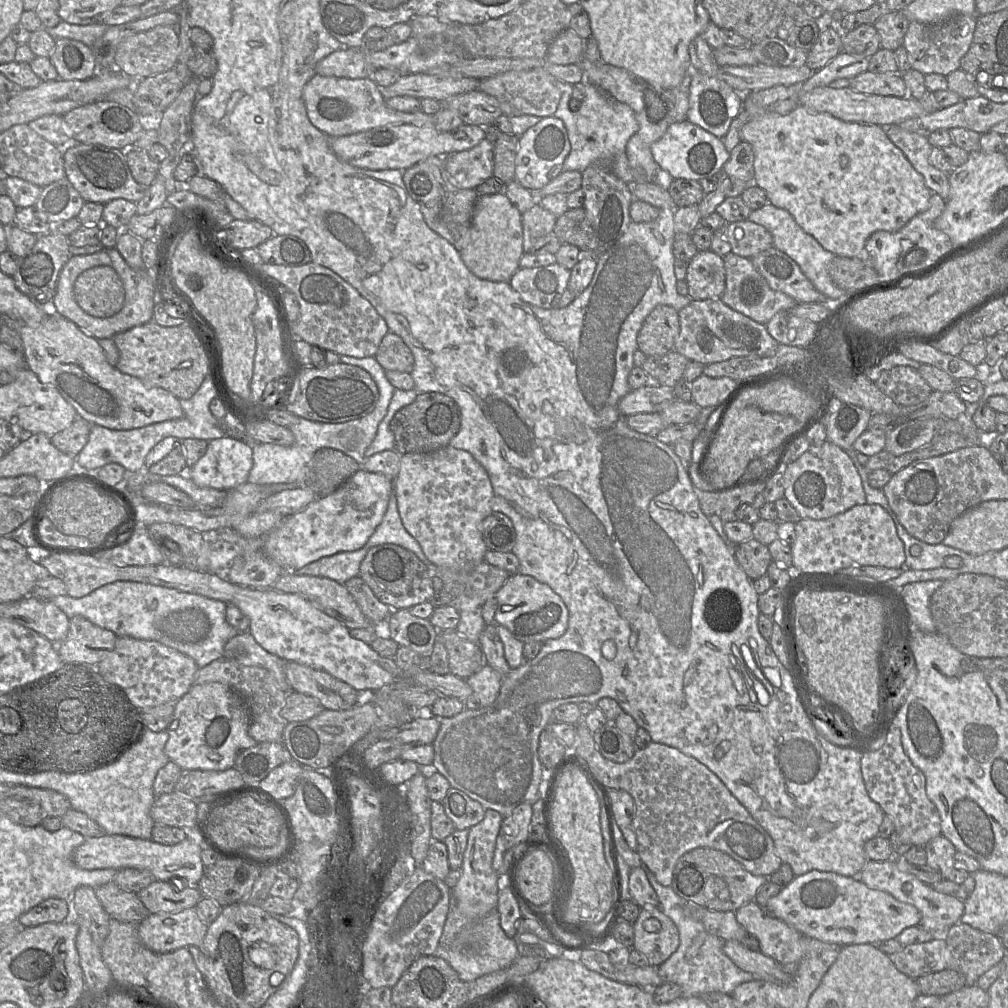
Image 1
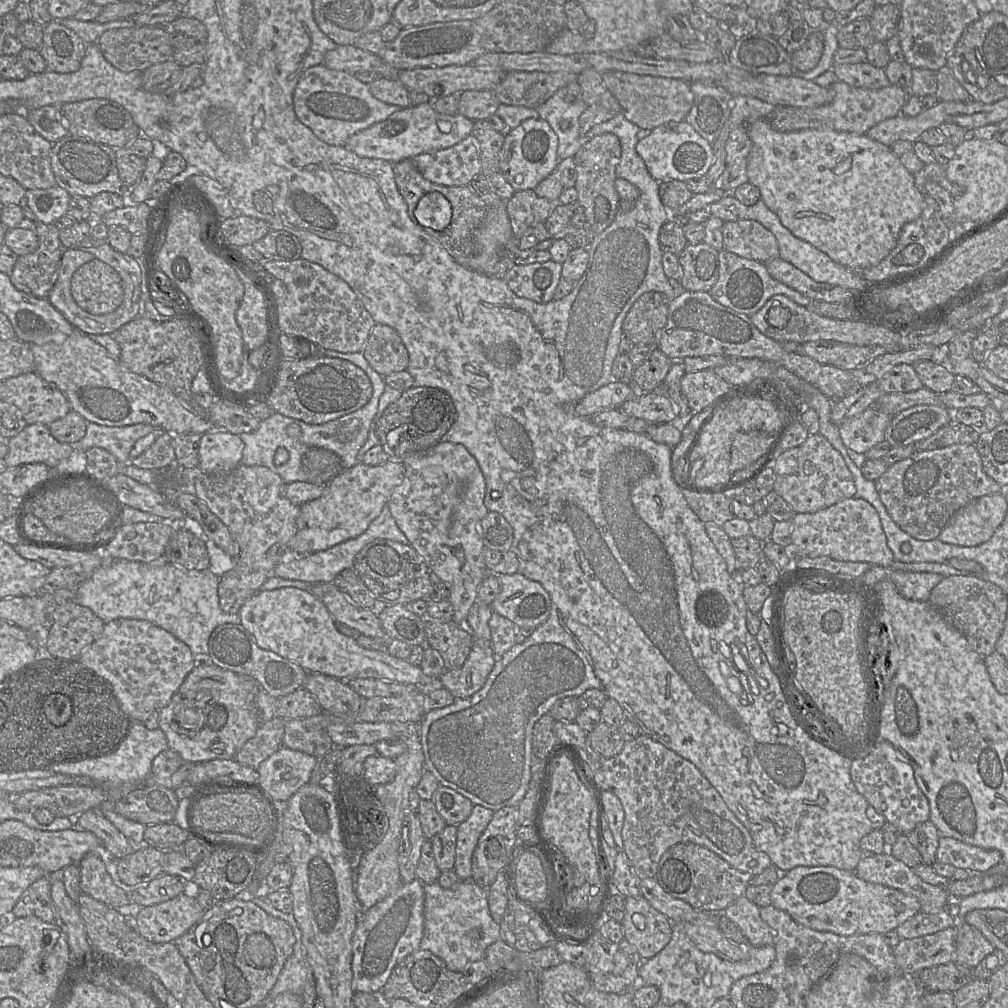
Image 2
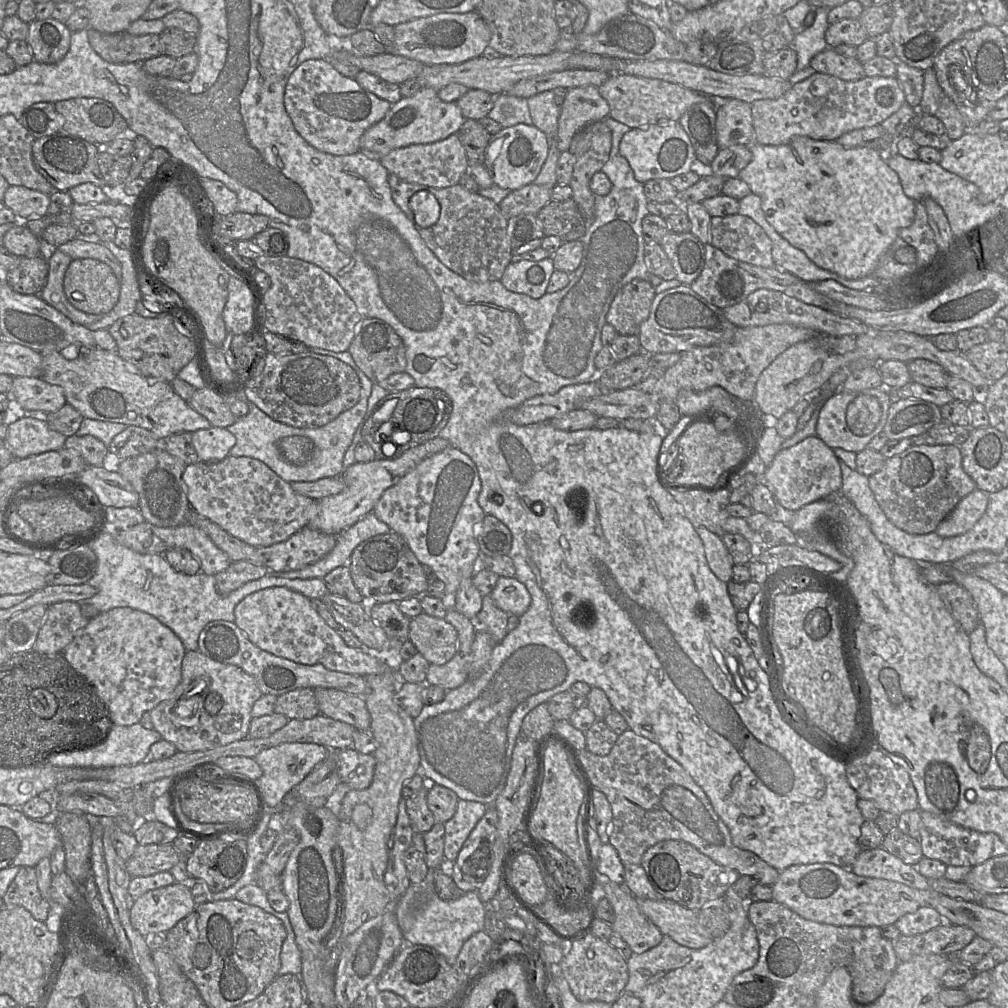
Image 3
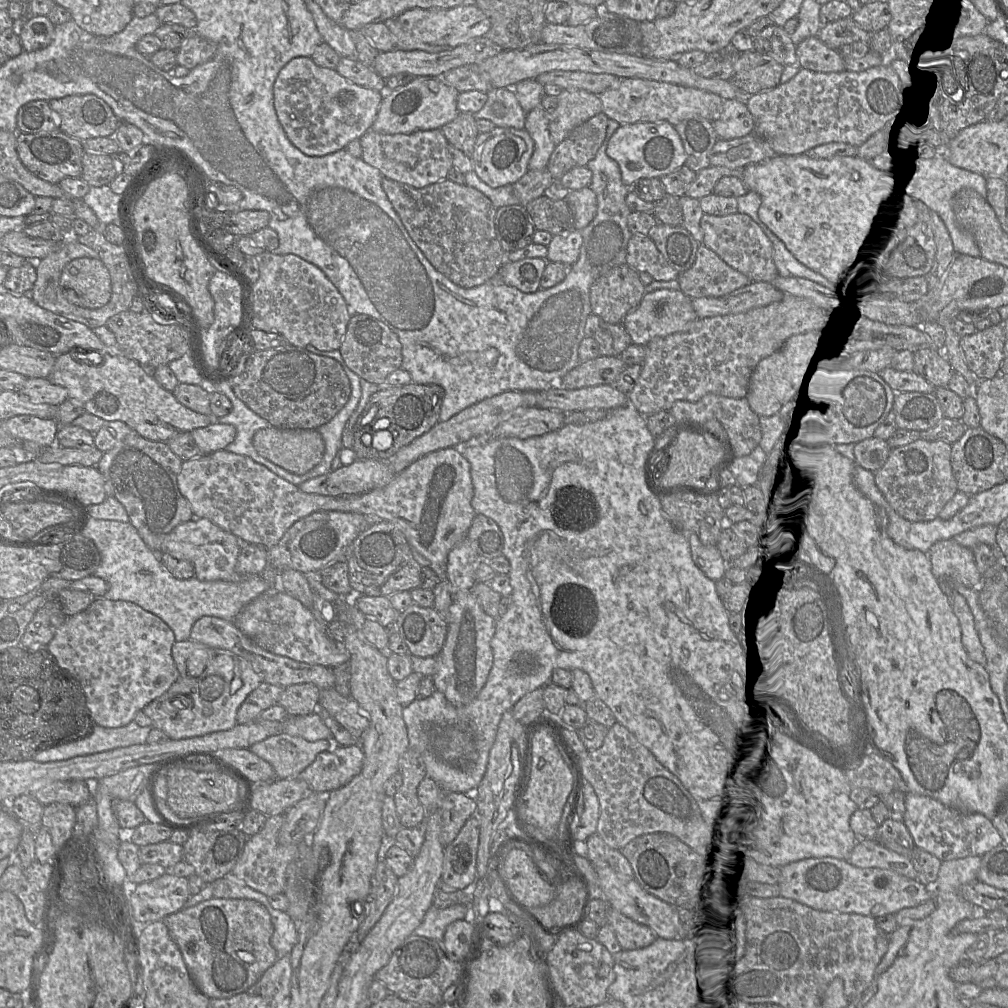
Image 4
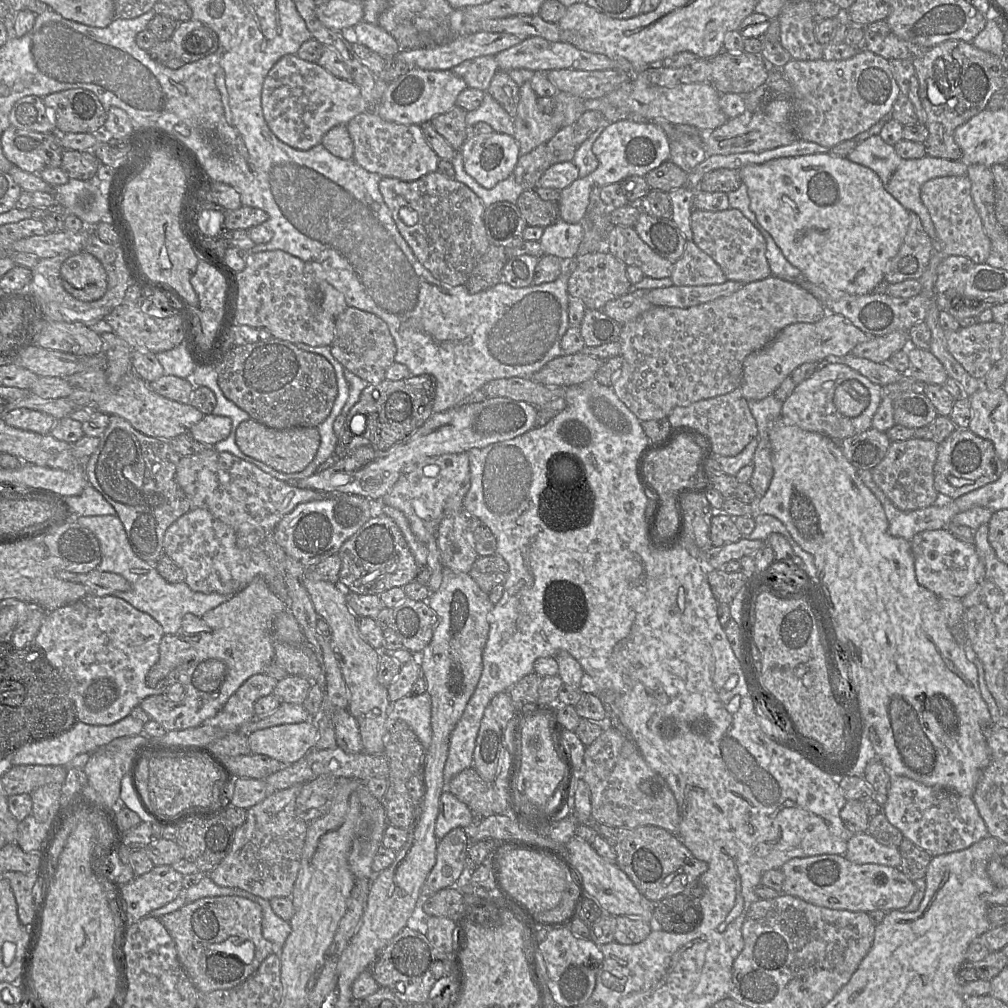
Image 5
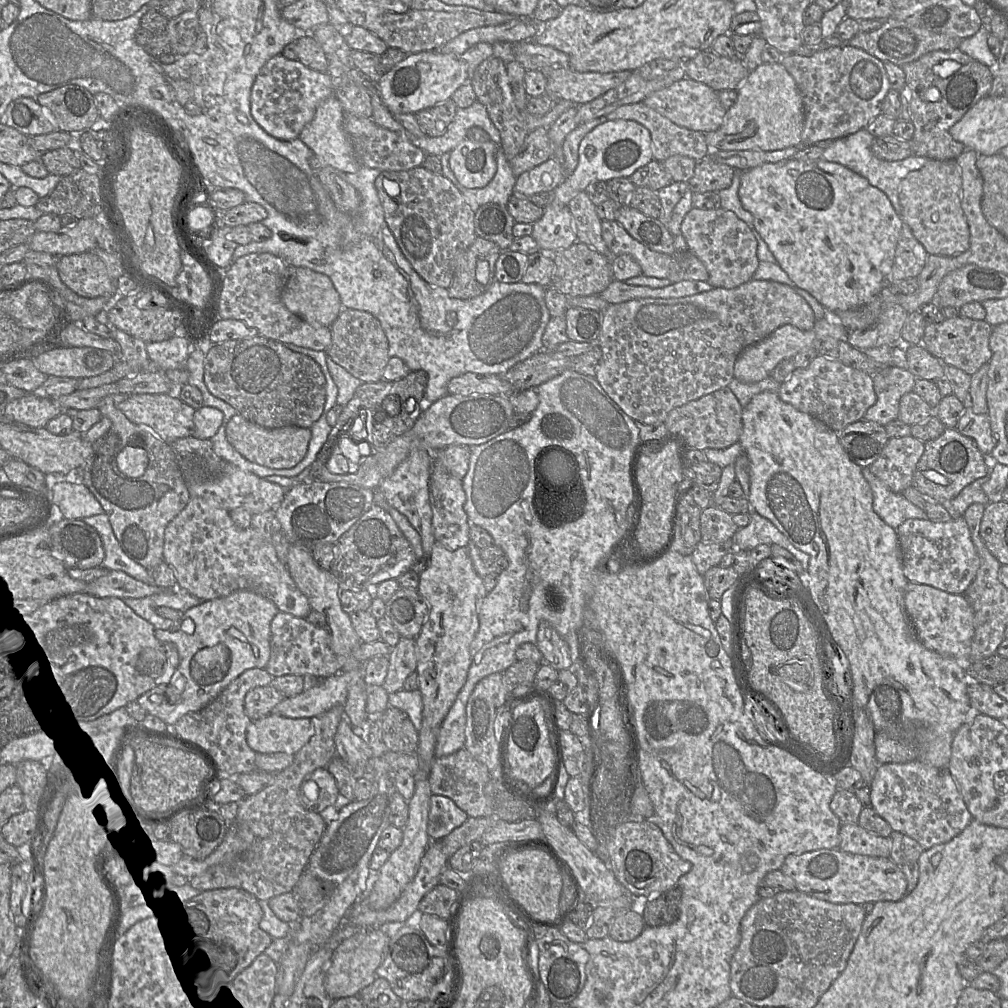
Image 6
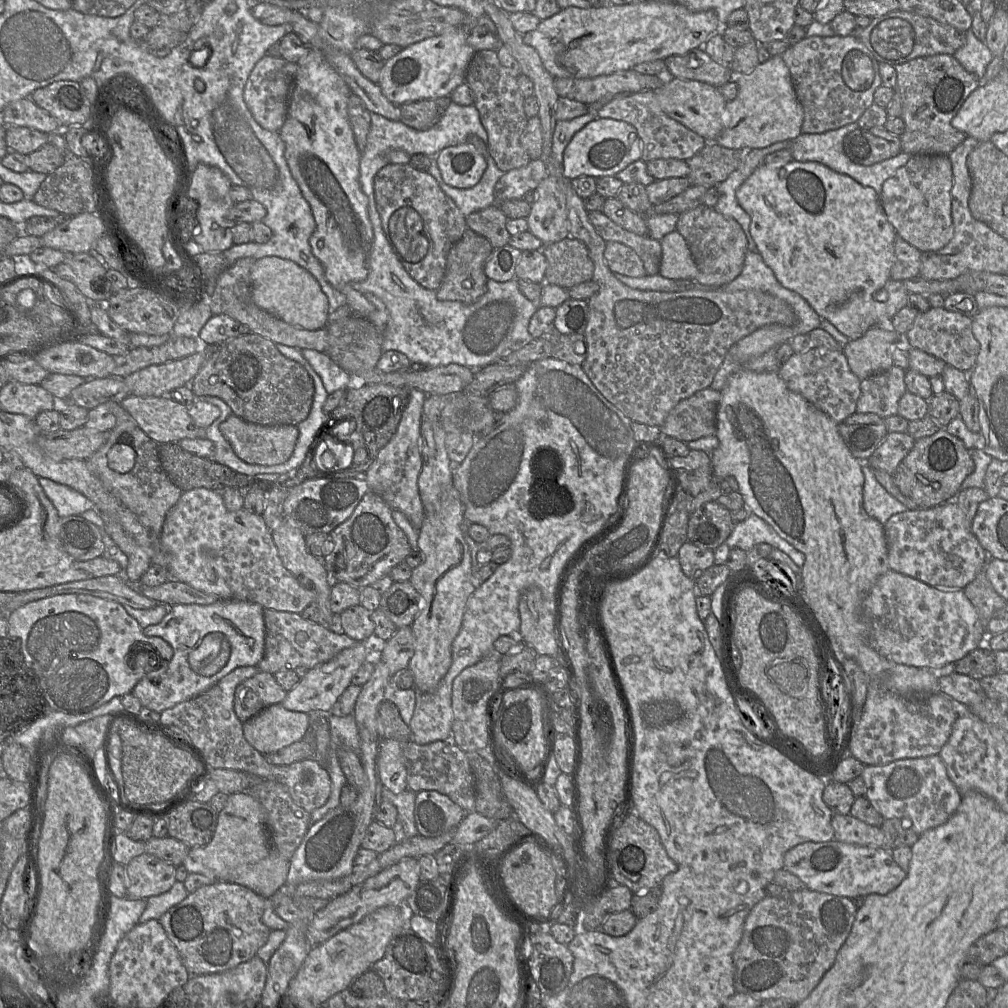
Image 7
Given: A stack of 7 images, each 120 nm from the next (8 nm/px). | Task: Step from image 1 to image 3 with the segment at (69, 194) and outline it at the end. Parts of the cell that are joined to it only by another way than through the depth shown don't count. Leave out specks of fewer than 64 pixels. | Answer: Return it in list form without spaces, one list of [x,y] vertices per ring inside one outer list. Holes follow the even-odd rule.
[[[10,185],[2,202],[15,213],[18,220],[26,221],[47,214],[50,195],[24,186]]]

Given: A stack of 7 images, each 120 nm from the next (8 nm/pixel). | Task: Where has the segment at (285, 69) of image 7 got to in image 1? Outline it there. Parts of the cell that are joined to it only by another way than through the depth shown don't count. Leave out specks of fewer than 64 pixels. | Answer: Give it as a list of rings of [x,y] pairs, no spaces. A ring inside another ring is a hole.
[[[315,73],[304,86],[303,102],[312,125],[328,137],[355,134],[392,123],[434,125],[433,115],[423,111],[402,112],[388,107],[381,88],[370,78],[349,79]]]

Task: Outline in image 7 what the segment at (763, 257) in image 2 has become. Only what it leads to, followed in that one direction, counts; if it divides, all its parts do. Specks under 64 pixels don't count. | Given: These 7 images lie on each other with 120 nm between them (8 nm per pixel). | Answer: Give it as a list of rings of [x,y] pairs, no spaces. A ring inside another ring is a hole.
[[[700,205],[679,214],[676,231],[686,240],[697,267],[695,282],[720,289],[733,281],[742,271],[748,240],[741,225],[714,208]]]

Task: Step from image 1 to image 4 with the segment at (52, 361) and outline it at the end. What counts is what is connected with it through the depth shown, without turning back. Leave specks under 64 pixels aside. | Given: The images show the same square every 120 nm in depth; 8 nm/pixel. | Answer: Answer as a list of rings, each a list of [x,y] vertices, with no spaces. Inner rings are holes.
[[[116,343],[116,349],[106,349],[106,351],[98,351],[96,354],[91,354],[87,359],[82,358],[82,356],[78,356],[78,354],[75,352],[75,349],[71,350],[69,353],[63,353],[59,356],[56,356],[55,364],[53,366],[53,369],[47,379],[55,384],[62,386],[67,391],[67,398],[71,401],[78,401],[81,403],[82,407],[85,409],[86,412],[91,413],[93,415],[96,415],[106,421],[122,421],[125,424],[127,424],[131,429],[135,430],[137,433],[139,433],[142,437],[152,440],[152,441],[161,441],[165,442],[168,441],[170,438],[178,435],[179,433],[184,432],[191,432],[192,430],[196,428],[203,428],[208,426],[212,421],[214,421],[213,416],[207,416],[205,414],[201,414],[198,412],[195,412],[183,404],[181,404],[173,395],[172,392],[164,389],[153,377],[152,372],[139,363],[137,363],[134,359],[132,359],[129,356],[124,355],[123,353],[119,352],[117,349],[117,343]]]

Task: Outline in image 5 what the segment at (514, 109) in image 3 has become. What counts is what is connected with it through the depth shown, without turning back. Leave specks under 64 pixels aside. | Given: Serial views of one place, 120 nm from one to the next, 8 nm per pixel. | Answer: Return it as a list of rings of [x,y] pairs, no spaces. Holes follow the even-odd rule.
[[[485,92],[482,103],[477,109],[466,113],[468,127],[472,127],[478,122],[487,123],[495,132],[514,135],[514,119],[487,92]]]

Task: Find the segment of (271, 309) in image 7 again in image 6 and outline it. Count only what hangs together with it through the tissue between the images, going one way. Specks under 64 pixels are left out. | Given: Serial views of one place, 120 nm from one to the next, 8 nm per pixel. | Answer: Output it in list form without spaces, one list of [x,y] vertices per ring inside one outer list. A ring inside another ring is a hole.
[[[290,267],[281,299],[289,311],[312,325],[330,327],[342,311],[331,279],[306,267]]]

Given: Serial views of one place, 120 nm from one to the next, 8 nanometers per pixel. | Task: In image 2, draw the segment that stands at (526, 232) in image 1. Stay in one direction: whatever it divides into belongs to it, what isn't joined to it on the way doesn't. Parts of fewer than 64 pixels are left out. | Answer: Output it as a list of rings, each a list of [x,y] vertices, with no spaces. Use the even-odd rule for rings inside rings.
[[[524,190],[515,192],[505,205],[513,238],[519,241],[530,226],[544,223],[559,204],[538,197],[533,190]]]

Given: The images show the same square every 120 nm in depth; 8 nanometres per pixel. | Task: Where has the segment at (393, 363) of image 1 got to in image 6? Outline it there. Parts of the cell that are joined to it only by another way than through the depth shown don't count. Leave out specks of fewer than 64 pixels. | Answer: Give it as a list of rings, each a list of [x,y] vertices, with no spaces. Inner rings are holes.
[[[343,308],[330,326],[332,342],[326,350],[328,356],[363,383],[378,382],[390,358],[389,342],[378,319],[366,311]]]

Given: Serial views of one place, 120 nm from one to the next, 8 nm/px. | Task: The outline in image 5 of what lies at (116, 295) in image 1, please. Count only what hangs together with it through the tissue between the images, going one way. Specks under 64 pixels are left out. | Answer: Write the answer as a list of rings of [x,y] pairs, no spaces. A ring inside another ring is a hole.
[[[84,250],[72,254],[62,263],[60,280],[70,295],[86,302],[100,299],[107,289],[107,274],[103,265]]]

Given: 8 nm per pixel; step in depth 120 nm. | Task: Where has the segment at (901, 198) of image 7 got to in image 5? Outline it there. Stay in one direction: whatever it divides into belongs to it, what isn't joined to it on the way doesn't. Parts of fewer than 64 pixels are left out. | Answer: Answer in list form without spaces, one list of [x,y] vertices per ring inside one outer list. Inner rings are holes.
[[[945,176],[925,182],[920,191],[921,201],[927,208],[944,256],[964,256],[977,264],[986,264],[991,241],[971,196],[971,182],[967,176]]]

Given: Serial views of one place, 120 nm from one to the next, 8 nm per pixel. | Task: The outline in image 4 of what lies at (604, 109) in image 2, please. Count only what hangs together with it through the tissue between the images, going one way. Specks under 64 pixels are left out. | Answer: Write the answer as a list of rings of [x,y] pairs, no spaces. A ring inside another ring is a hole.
[[[563,90],[558,104],[550,115],[549,131],[555,145],[567,139],[571,132],[602,112],[599,96],[585,90]]]

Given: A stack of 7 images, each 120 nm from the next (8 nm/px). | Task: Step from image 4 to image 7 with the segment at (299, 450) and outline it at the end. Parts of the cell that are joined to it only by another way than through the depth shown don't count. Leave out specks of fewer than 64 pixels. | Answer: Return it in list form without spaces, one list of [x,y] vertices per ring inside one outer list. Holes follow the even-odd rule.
[[[234,414],[220,424],[220,432],[241,460],[249,464],[267,466],[282,464],[289,460],[299,437],[299,431],[295,425],[264,426],[247,422]]]

